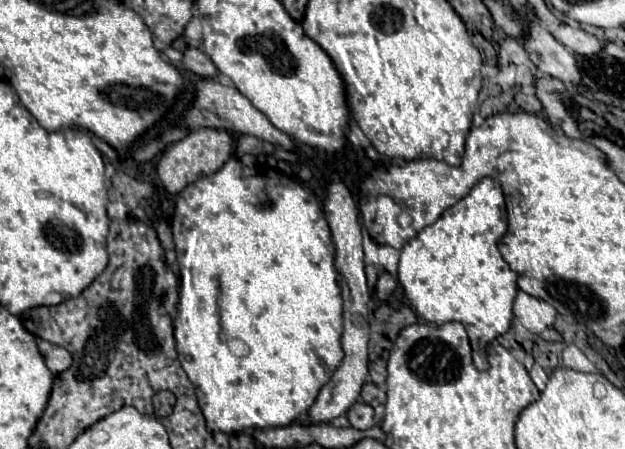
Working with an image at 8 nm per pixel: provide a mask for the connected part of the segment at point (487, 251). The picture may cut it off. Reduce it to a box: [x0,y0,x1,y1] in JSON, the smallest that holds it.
[398,177,518,371]

